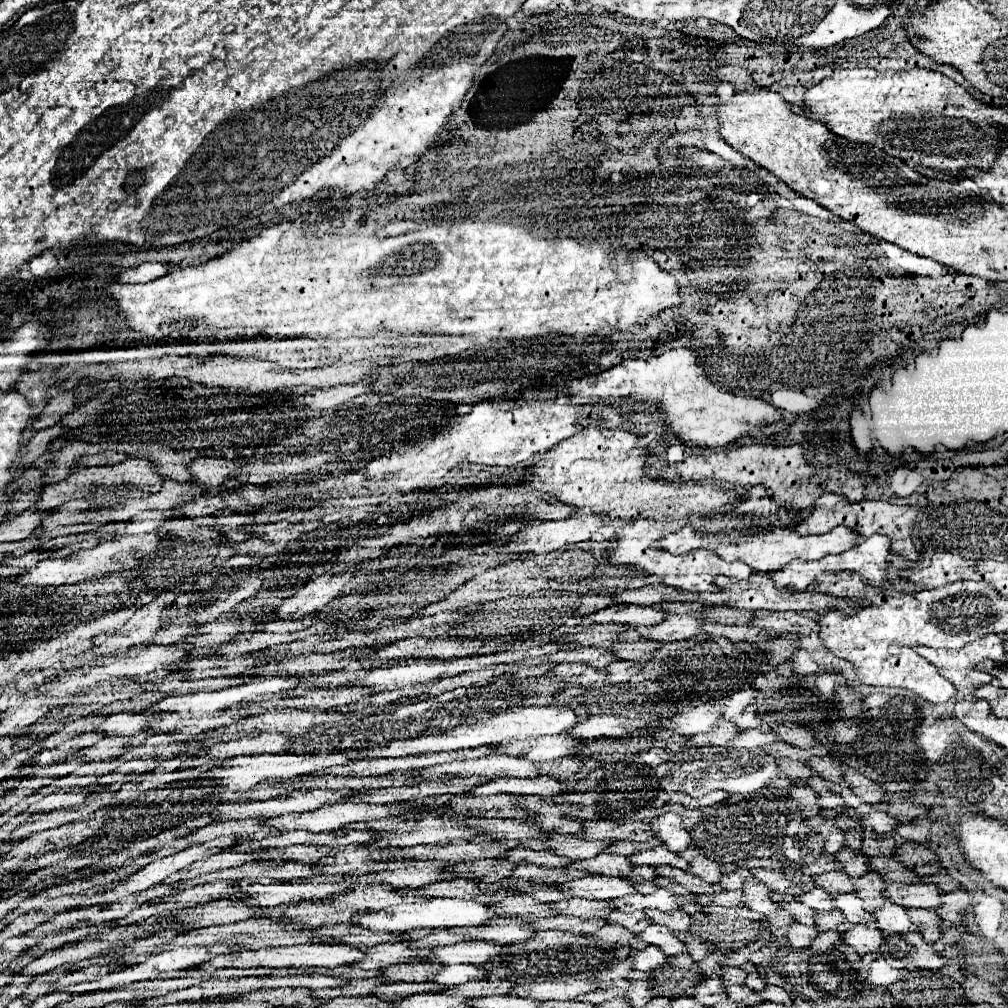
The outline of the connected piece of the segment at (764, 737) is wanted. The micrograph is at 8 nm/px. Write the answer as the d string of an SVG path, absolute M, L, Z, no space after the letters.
M761 728L746 729L733 741L728 742L728 746L732 749L748 749L748 751L756 750L757 748L766 749L770 743L782 741L778 734L773 731L762 731Z

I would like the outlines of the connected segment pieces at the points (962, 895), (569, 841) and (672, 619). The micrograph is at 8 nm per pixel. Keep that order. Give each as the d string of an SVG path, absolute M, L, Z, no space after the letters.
M956 889L956 891L946 893L942 897L944 897L944 901L940 901L940 907L936 909L938 917L942 917L944 921L956 923L962 917L960 913L966 909L966 905L970 901L970 893L964 889Z
M552 835L546 849L556 855L568 857L570 861L576 861L576 859L594 857L600 851L604 851L608 845L612 845L612 841L586 841L574 835Z
M666 615L666 619L654 627L650 627L644 635L646 641L680 641L690 639L702 633L702 621L692 615Z

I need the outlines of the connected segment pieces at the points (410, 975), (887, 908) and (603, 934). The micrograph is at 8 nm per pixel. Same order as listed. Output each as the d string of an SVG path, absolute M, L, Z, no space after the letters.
M404 963L404 965L392 965L382 969L380 977L384 983L398 983L398 981L424 981L424 977L434 975L442 965L430 965L430 963Z
M886 901L882 907L874 909L872 917L874 917L878 929L882 933L886 933L886 935L890 935L890 933L906 933L906 931L914 929L914 925L910 923L910 919L906 915L906 909L900 907L900 905L894 905L892 901Z
M604 925L596 937L600 937L604 943L614 943L614 945L628 945L630 949L646 949L646 943L640 941L634 933L630 933L628 929L620 927L620 925Z

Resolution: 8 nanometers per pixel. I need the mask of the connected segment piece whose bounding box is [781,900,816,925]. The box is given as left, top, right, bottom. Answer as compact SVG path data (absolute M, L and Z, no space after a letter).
M793 900L791 902L783 902L782 908L789 911L790 915L798 922L804 925L813 925L816 919L816 912L806 905Z

